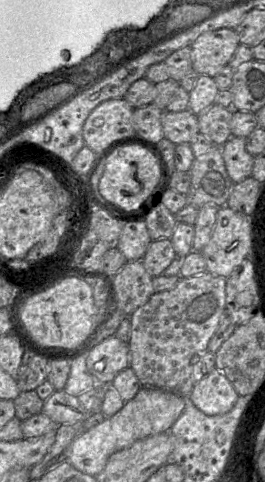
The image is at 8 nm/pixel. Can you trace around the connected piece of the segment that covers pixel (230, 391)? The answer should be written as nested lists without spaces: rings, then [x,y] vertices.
[[[216,368],[193,385],[189,395],[195,407],[208,416],[229,412],[238,397],[239,395],[231,382]]]

